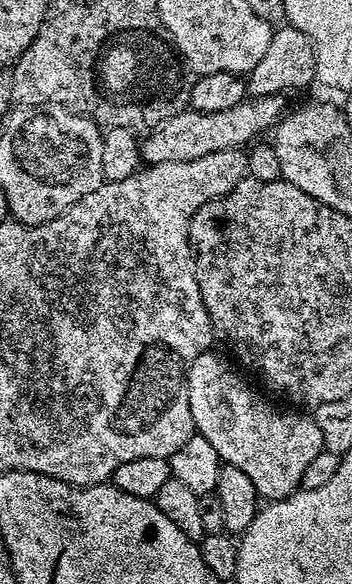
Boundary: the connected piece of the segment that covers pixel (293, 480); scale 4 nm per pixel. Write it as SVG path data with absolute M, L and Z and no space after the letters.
M208 352L197 356L197 360L193 360L193 364L187 373L187 399L189 400L189 408L193 412L193 420L195 421L195 428L198 434L205 436L205 440L209 440L209 444L213 444L213 448L217 448L219 457L223 459L224 463L239 468L241 472L245 472L249 476L249 480L253 482L256 488L258 497L263 500L278 500L281 498L288 498L294 494L296 490L303 485L303 477L305 476L305 468L309 468L309 464L313 464L313 459L316 458L323 449L323 437L321 436L321 428L317 428L314 417L305 415L303 412L295 412L299 414L282 414L279 410L274 410L265 399L259 394L254 394L249 387L243 383L244 375L238 369L230 370L221 359L215 355L215 352Z

